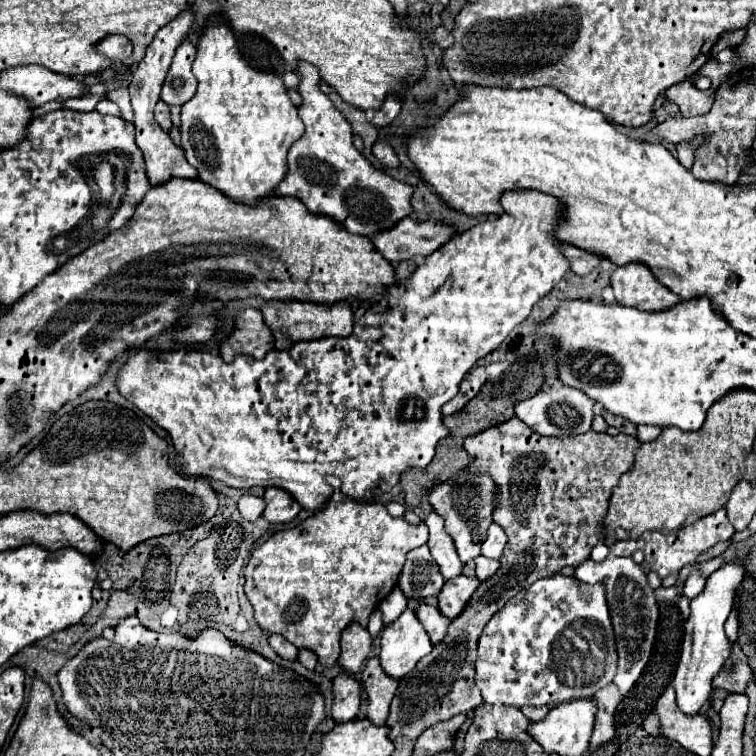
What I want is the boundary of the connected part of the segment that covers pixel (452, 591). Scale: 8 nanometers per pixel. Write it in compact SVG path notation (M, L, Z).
M458 576L454 580L448 580L442 588L442 592L438 594L438 608L442 612L442 616L446 616L448 620L458 618L470 596L476 592L476 588L480 586L478 578L468 578L468 576Z

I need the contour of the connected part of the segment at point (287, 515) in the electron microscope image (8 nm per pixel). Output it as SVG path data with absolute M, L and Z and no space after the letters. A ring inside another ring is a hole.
M268 488L264 494L264 500L266 500L264 518L274 524L292 522L302 510L302 506L282 488Z

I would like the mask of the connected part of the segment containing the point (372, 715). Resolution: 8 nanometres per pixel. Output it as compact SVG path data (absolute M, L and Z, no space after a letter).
M378 658L368 660L366 670L362 672L362 682L364 682L364 690L368 694L366 718L372 724L384 724L388 710L390 710L390 700L394 698L394 692L398 688L398 682L382 672Z

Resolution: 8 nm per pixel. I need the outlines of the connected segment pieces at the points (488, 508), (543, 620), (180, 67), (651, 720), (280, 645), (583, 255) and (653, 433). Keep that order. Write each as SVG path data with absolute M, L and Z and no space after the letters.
M466 470L458 472L454 478L446 480L444 484L440 484L438 488L428 492L428 502L434 508L434 512L444 518L444 528L450 534L450 538L454 540L458 556L464 564L474 560L480 554L480 546L486 540L488 526L494 522L492 512L496 508L496 502L494 502L496 492L498 492L498 488L490 474L486 474L486 472L474 474L474 472L466 472Z
M562 574L520 590L490 618L478 640L476 684L488 704L522 708L588 698L608 686L614 672L614 632L602 584L582 584Z
M182 42L172 58L168 76L162 84L162 100L168 106L182 106L196 94L198 82L192 74L192 62L196 58L196 48L190 42Z
M648 714L646 716L646 720L642 722L642 728L650 734L650 736L660 736L662 734L662 726L660 726L660 722L658 722L658 716L656 714Z
M270 636L268 642L278 656L282 656L286 660L296 660L298 658L298 648L294 644L286 644L286 640L282 640L282 636Z
M560 246L560 252L568 258L570 270L574 274L590 274L602 262L602 258L586 252L586 250L578 250L574 246Z
M650 424L638 426L638 440L640 440L640 442L654 440L654 438L656 438L660 432L662 432L662 428L660 428L660 426L650 426Z

